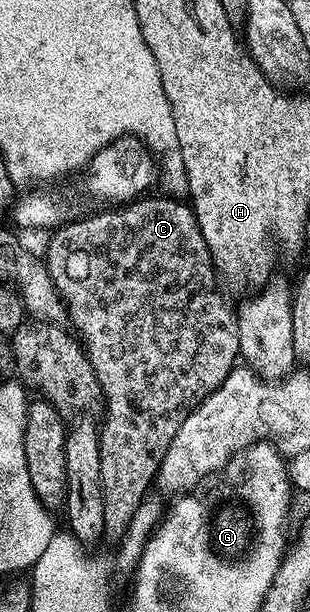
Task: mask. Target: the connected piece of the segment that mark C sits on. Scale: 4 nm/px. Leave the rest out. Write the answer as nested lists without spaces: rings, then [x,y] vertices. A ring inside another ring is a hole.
[[[149,196],[123,203],[121,206],[111,207],[114,208],[111,212],[98,212],[95,216],[84,217],[83,220],[72,221],[71,219],[63,223],[51,235],[55,236],[50,240],[50,258],[48,257],[53,279],[60,285],[61,295],[68,305],[69,315],[74,315],[75,326],[82,328],[83,334],[86,335],[84,344],[89,349],[90,361],[102,387],[104,405],[106,404],[106,425],[104,423],[101,425],[98,441],[100,442],[100,478],[104,490],[104,520],[110,520],[110,532],[114,532],[114,536],[117,536],[120,541],[127,535],[128,529],[134,523],[134,515],[138,510],[134,504],[140,507],[143,500],[147,498],[148,491],[146,490],[155,481],[158,467],[162,465],[162,459],[168,450],[168,445],[158,444],[158,440],[166,440],[166,436],[176,438],[176,430],[180,430],[178,420],[184,422],[182,416],[174,412],[174,408],[189,408],[192,411],[190,404],[196,407],[194,400],[198,401],[198,392],[208,394],[215,392],[217,388],[214,384],[220,387],[218,380],[223,383],[224,378],[228,378],[228,374],[236,366],[236,361],[240,356],[238,317],[235,309],[232,310],[226,305],[226,300],[222,297],[221,290],[218,289],[220,280],[214,271],[210,251],[204,242],[204,234],[200,230],[198,220],[194,217],[193,207],[186,202],[181,204],[178,200],[169,200],[166,196]]]

